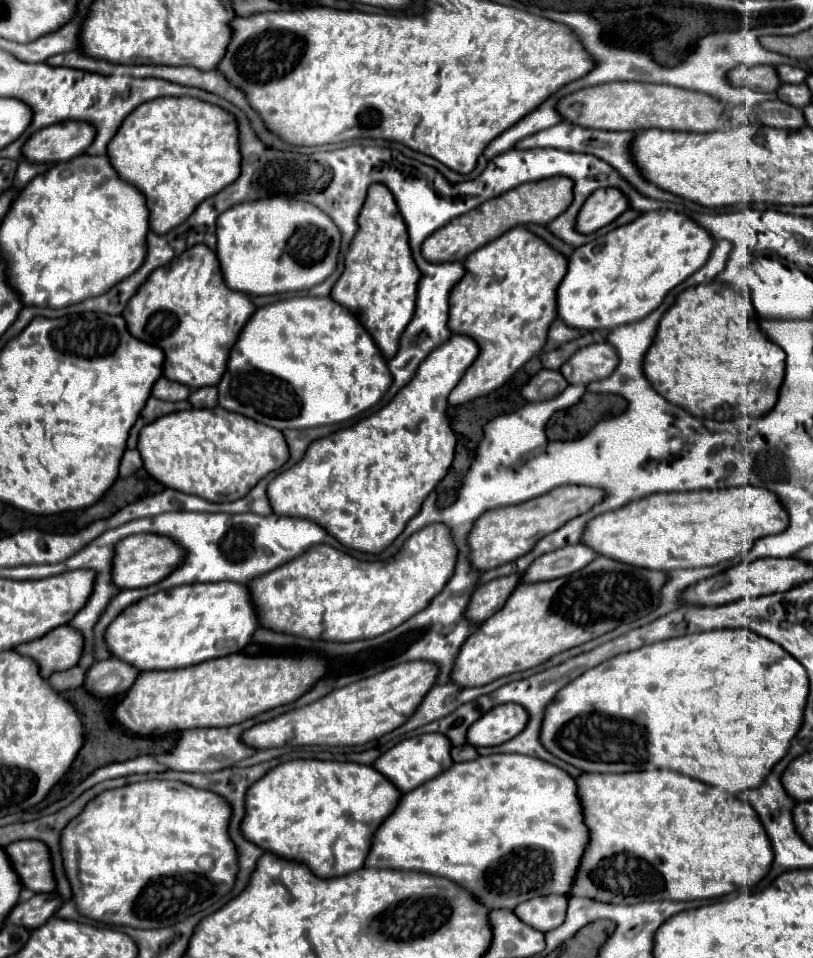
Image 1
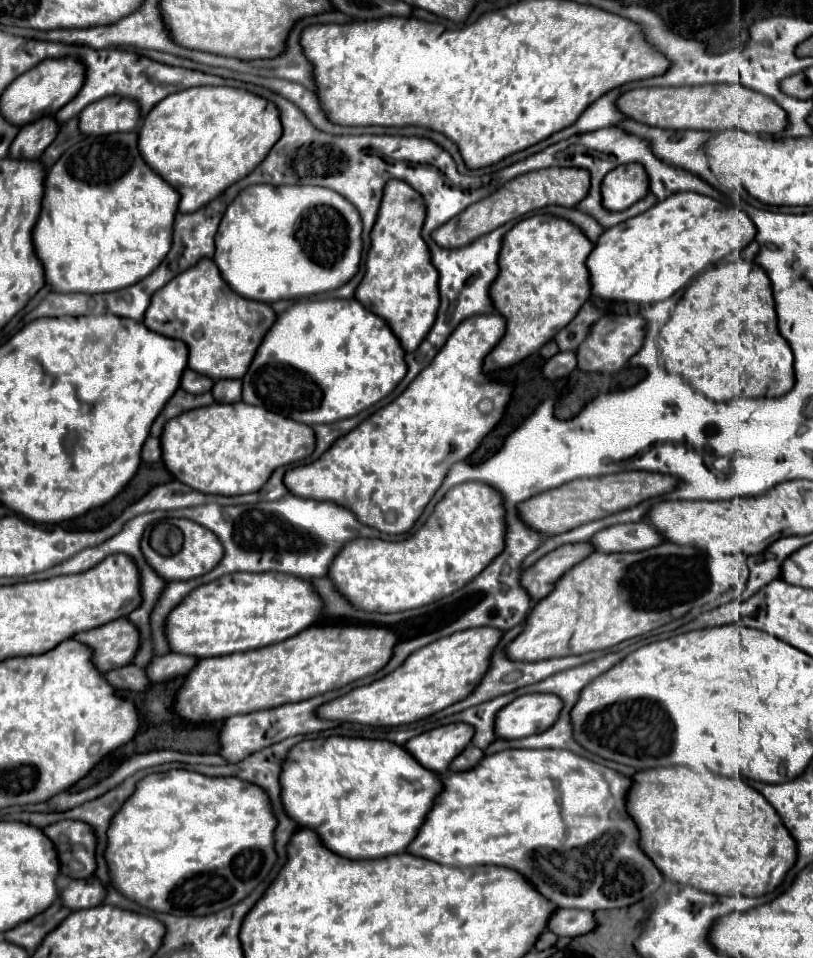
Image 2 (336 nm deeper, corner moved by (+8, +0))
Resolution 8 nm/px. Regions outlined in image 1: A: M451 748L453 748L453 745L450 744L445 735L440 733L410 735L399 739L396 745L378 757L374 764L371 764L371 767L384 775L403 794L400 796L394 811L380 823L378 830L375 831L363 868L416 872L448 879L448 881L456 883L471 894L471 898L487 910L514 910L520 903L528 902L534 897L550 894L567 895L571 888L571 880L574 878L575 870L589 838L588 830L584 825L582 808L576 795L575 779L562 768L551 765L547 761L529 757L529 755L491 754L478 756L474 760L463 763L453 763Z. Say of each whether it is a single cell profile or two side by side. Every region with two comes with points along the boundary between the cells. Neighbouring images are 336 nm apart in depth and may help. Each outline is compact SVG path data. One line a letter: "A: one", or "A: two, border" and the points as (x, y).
A: two, border (453, 764), (428, 779), (403, 794)

